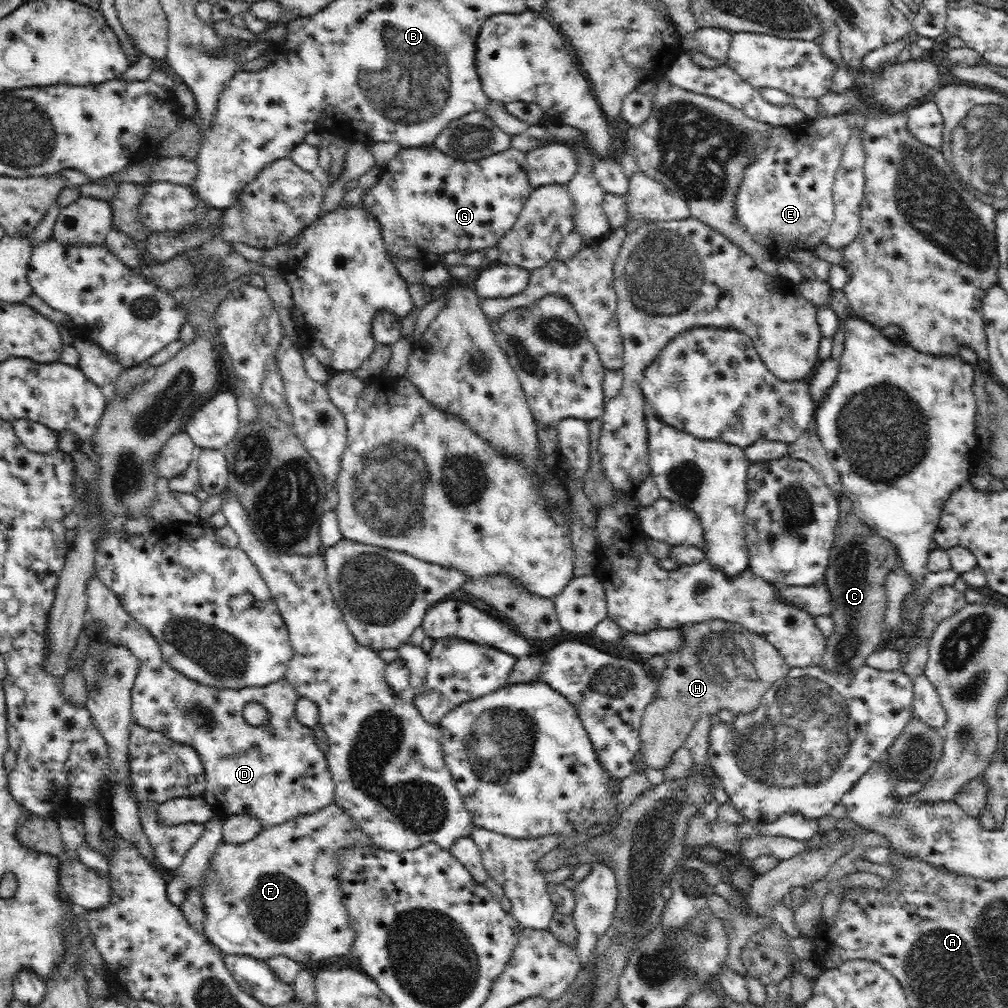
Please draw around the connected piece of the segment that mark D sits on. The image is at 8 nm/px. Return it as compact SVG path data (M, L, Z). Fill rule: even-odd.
M96 574L87 584L88 617L104 627L112 644L128 647L140 660L140 668L131 690L131 716L140 726L164 733L170 740L188 745L196 750L205 769L207 786L202 798L210 804L214 814L223 817L244 814L258 819L263 828L276 827L288 820L299 818L324 806L335 798L335 784L328 760L316 745L312 727L304 726L296 718L295 704L299 699L286 677L264 686L244 686L238 690L222 690L218 686L204 686L181 672L174 670L163 658L160 645L136 618L120 604L118 597ZM249 702L258 702L269 712L267 725L249 724L242 711Z

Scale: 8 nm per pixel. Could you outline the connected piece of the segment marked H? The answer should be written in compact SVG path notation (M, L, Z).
M712 619L686 625L681 635L682 646L668 654L656 694L638 728L641 758L652 769L666 768L702 714L718 715L722 708L735 716L756 710L764 692L791 668L774 645L736 622Z

